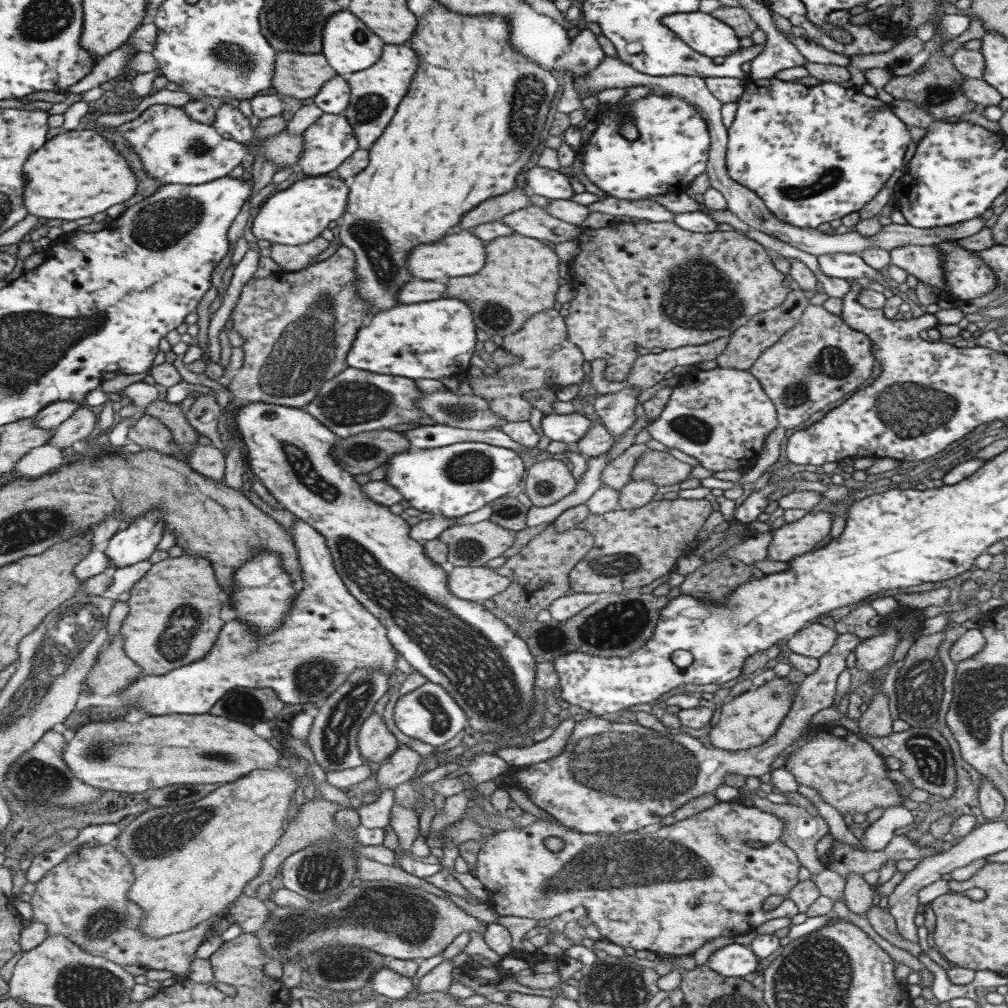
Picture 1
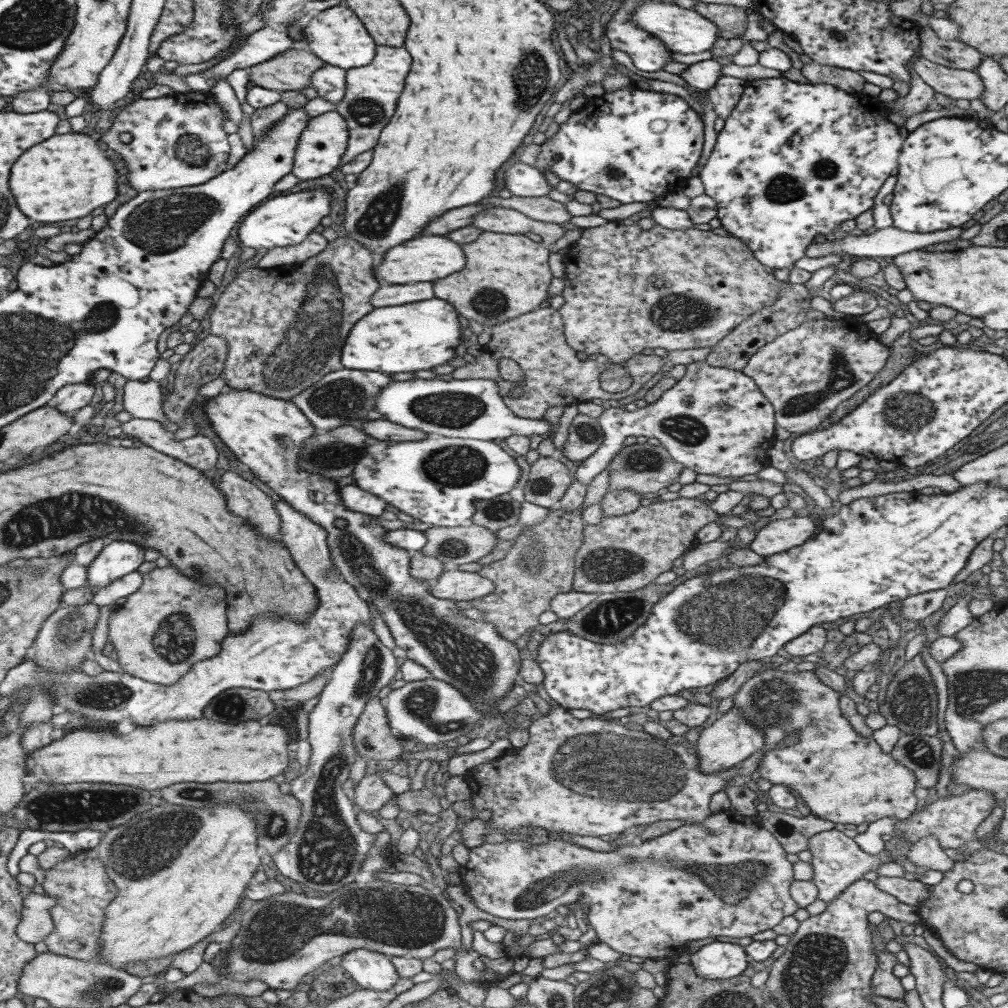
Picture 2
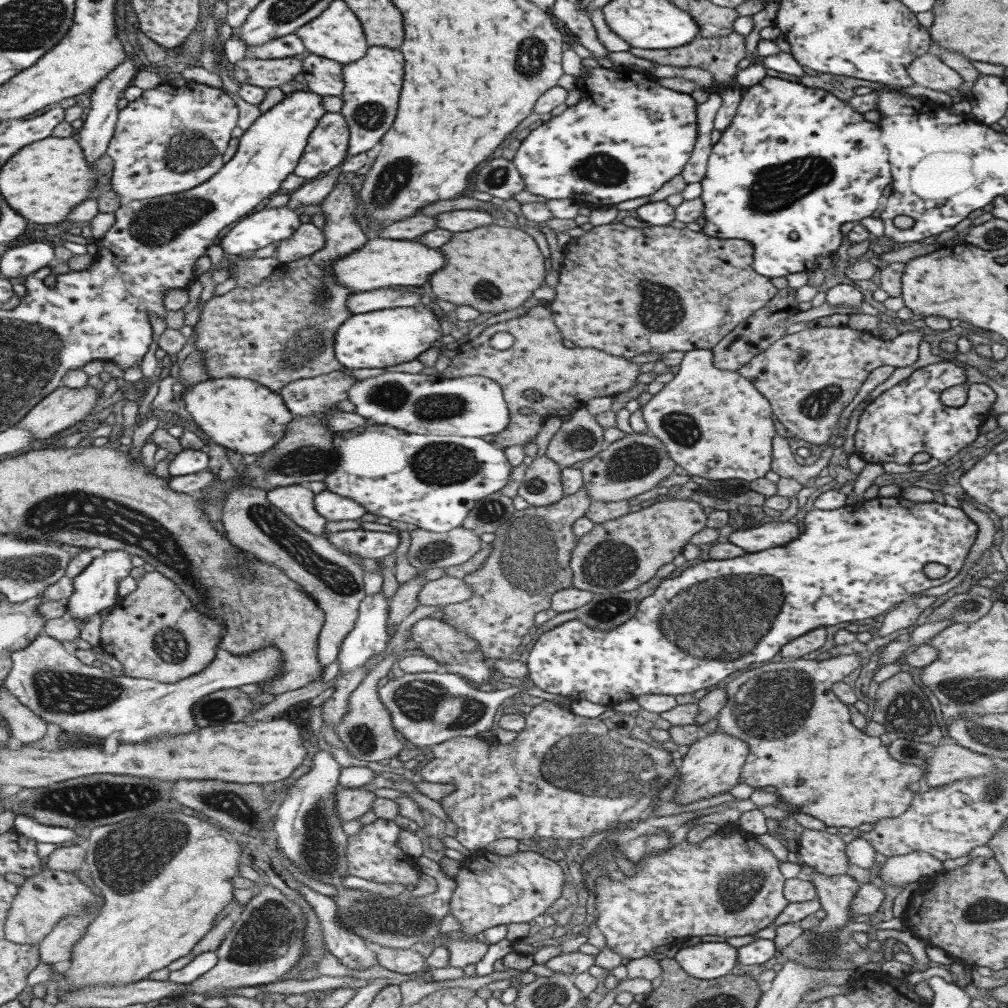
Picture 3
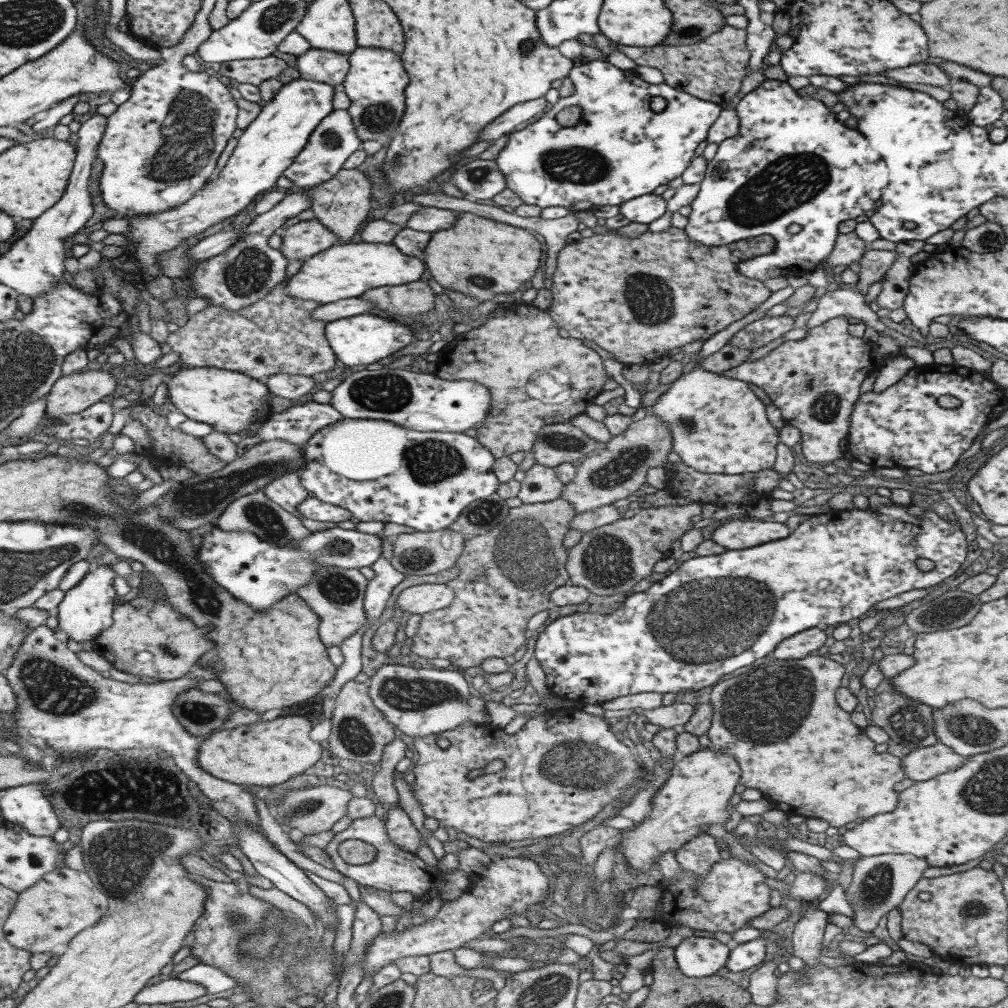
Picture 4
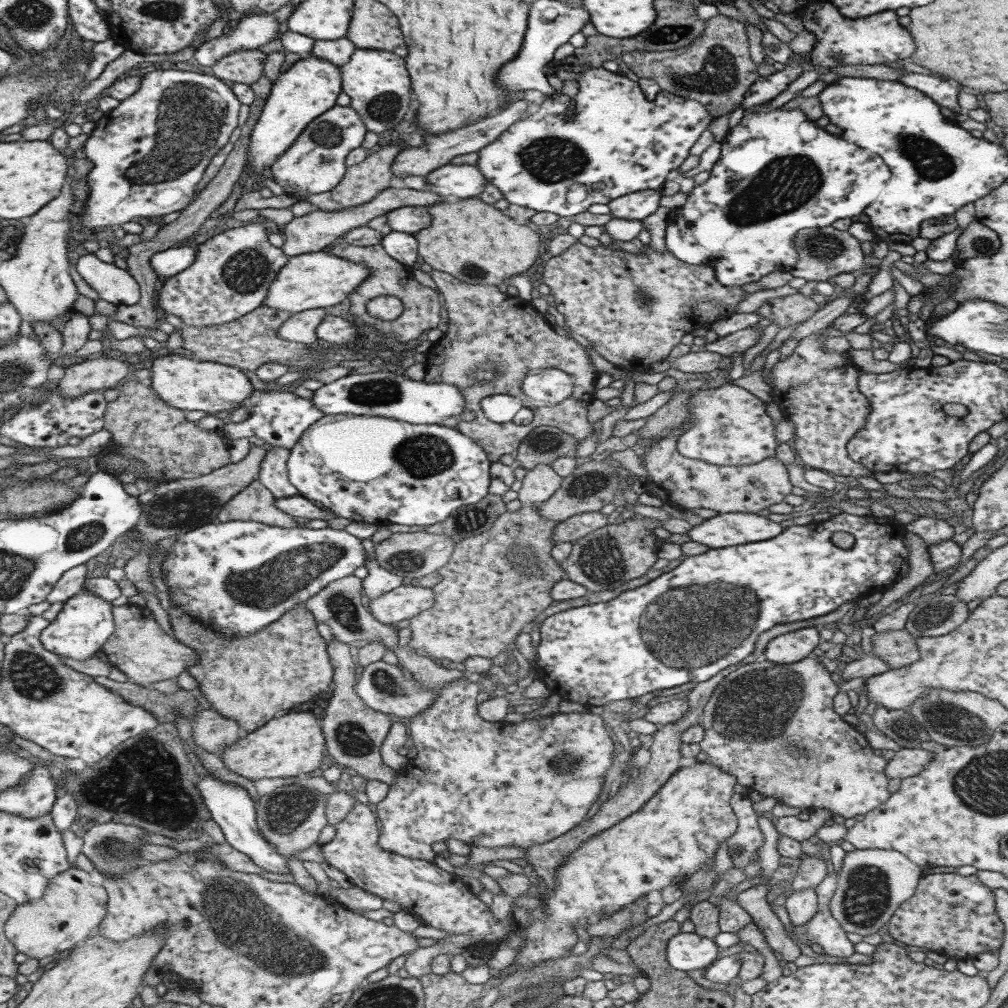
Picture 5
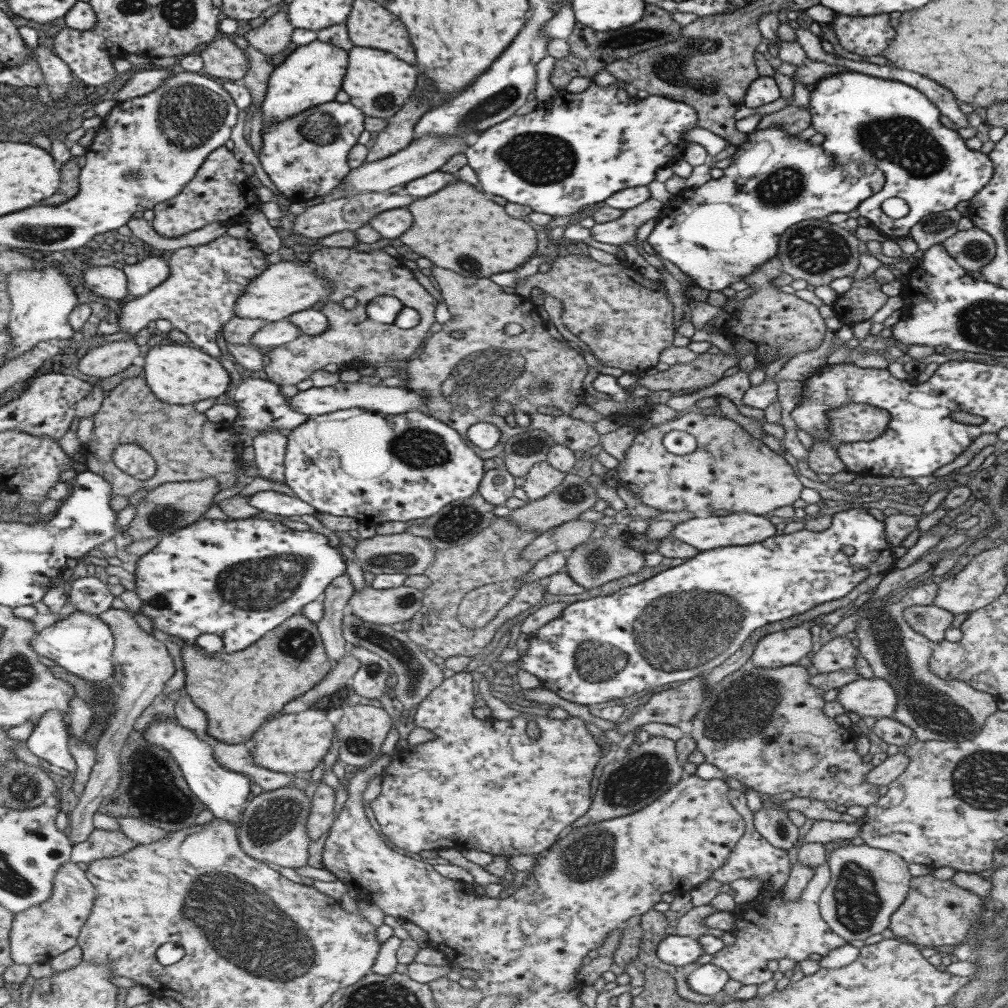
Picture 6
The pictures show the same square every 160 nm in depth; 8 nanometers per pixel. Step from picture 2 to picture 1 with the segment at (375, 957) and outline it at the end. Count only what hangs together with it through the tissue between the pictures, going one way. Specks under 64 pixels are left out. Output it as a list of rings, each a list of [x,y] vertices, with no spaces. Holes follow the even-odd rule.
[[[387,967],[379,968],[379,972],[371,976],[369,984],[371,984],[371,991],[385,1003],[392,1000],[409,999],[414,995],[416,987],[413,980],[403,978],[388,970]]]

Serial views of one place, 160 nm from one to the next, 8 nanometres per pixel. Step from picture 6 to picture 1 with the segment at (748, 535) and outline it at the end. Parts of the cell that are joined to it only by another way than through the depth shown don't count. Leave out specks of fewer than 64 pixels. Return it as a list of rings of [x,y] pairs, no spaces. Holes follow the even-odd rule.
[[[806,512],[802,518],[783,524],[770,531],[771,544],[767,546],[767,557],[773,561],[789,562],[795,556],[811,552],[829,535],[835,514]]]

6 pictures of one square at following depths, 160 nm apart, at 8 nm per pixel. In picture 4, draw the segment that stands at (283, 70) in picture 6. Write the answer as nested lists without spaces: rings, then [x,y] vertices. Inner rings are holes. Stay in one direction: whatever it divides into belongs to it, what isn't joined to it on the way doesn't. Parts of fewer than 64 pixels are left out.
[[[301,77],[282,84],[273,98],[261,105],[259,114],[236,138],[236,146],[225,166],[186,203],[155,214],[125,216],[130,220],[130,231],[123,235],[135,241],[137,248],[131,255],[137,257],[145,274],[153,277],[161,275],[156,265],[156,254],[171,250],[185,238],[239,213],[255,200],[258,192],[265,192],[275,185],[275,180],[301,152],[311,131],[332,111],[334,93],[335,89],[329,84],[311,82]]]

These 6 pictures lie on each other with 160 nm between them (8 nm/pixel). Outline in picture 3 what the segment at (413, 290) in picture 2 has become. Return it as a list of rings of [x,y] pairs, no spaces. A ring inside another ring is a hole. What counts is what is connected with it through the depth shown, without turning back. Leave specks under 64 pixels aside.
[[[376,289],[351,294],[346,298],[346,309],[352,314],[361,314],[382,308],[399,308],[417,305],[421,295],[397,291],[396,289]]]

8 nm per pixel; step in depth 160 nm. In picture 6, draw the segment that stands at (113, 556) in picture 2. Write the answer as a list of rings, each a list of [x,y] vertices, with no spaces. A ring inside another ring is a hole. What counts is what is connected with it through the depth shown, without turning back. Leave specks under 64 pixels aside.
[[[76,610],[66,619],[59,619],[48,628],[43,629],[33,638],[34,651],[40,656],[53,660],[67,671],[92,682],[92,684],[108,684],[115,674],[115,666],[111,662],[115,648],[114,630],[102,617],[89,612]]]

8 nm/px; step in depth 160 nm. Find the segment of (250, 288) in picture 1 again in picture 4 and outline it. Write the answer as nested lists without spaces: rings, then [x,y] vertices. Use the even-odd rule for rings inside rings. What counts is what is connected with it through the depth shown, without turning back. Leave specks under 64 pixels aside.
[[[341,169],[333,178],[306,189],[310,198],[310,209],[313,216],[325,228],[328,228],[338,240],[337,244],[349,243],[349,239],[358,234],[364,222],[368,220],[369,194],[371,194],[371,180],[367,173],[357,169]],[[289,259],[284,280],[273,286],[263,298],[240,310],[225,310],[207,305],[167,335],[166,343],[187,367],[219,367],[262,381],[266,376],[289,373],[310,377],[331,369],[336,356],[328,346],[322,320],[310,318],[310,312],[321,305],[314,300],[287,297],[286,280],[297,272],[301,261]]]

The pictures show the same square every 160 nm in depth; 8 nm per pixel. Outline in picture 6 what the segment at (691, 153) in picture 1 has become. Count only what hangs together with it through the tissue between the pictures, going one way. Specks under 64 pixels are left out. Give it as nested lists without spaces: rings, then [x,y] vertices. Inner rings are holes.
[[[590,82],[589,87],[578,94],[568,93],[564,89],[557,90],[555,96],[547,105],[540,104],[531,112],[523,115],[512,115],[503,122],[494,124],[485,130],[482,130],[477,136],[473,136],[473,142],[462,152],[467,159],[467,166],[473,170],[483,192],[495,196],[502,196],[507,203],[520,204],[529,207],[533,212],[542,212],[552,216],[564,216],[573,214],[579,208],[597,202],[603,202],[607,197],[622,188],[646,186],[648,182],[654,179],[655,172],[663,167],[671,165],[682,157],[685,140],[683,133],[690,128],[695,127],[695,111],[686,104],[671,101],[659,96],[649,95],[645,99],[631,99],[614,84],[607,88],[597,87]]]

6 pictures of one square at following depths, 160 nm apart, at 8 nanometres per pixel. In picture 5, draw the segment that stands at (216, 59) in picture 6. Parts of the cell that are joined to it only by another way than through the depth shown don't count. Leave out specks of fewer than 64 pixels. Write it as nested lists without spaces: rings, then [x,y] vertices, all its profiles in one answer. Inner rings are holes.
[[[243,50],[223,56],[211,66],[211,75],[219,81],[226,80],[232,83],[251,85],[262,75],[263,59],[267,56],[258,50]]]

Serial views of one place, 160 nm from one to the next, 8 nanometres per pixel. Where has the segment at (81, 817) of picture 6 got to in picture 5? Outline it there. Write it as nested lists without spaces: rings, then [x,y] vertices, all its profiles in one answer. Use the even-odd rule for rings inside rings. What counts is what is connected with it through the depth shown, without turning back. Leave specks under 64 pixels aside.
[[[130,604],[115,606],[112,610],[116,630],[105,643],[105,652],[109,662],[123,672],[130,682],[148,687],[153,682],[176,678],[187,668],[198,662],[198,654],[189,645],[182,644],[173,636],[163,634],[155,624],[153,616],[145,606],[137,608]]]

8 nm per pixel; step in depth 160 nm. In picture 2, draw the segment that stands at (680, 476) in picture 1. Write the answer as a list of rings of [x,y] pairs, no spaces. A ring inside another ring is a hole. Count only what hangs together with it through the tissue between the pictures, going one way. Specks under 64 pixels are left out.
[[[631,443],[622,449],[607,463],[609,491],[627,490],[639,495],[651,493],[656,495],[673,484],[684,466],[676,463],[661,446],[649,443]]]

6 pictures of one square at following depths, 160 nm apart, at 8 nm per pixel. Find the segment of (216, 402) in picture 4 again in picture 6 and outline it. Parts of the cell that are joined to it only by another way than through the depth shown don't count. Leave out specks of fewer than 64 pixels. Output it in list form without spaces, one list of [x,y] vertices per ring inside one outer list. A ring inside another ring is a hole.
[[[170,343],[153,345],[143,353],[144,364],[141,376],[145,378],[150,391],[159,400],[167,404],[191,404],[205,398],[214,398],[216,402],[222,399],[229,384],[229,373],[223,366],[201,349],[191,345]]]

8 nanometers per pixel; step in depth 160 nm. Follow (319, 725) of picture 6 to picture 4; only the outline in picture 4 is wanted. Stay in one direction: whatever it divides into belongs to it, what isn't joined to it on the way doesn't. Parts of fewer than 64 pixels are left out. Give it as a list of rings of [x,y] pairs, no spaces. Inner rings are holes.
[[[285,712],[269,722],[237,726],[233,730],[214,730],[198,746],[196,763],[201,772],[236,784],[250,786],[271,786],[280,789],[281,784],[311,768],[320,760],[321,747],[309,738],[309,720],[303,715],[289,715]]]

